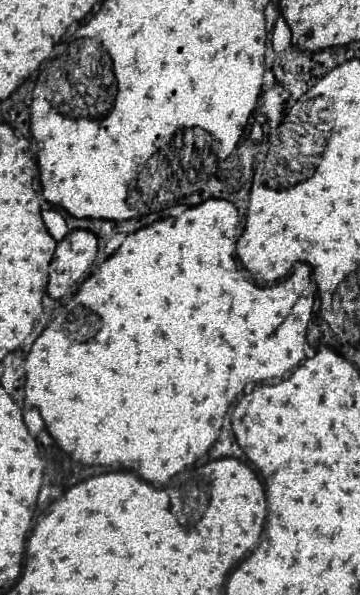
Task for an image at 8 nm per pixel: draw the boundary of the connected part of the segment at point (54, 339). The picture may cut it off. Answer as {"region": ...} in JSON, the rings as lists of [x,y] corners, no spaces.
{"region":[[[209,198],[189,210],[179,218],[167,218],[155,222],[131,234],[125,244],[87,278],[69,306],[69,312],[51,328],[47,328],[33,344],[25,358],[25,400],[26,409],[37,408],[45,420],[45,427],[52,438],[57,438],[61,448],[75,460],[83,464],[113,466],[117,470],[127,470],[139,474],[139,478],[156,486],[165,486],[167,482],[181,472],[183,466],[195,462],[201,454],[209,452],[211,446],[219,440],[224,417],[230,404],[243,392],[247,384],[266,383],[273,378],[291,372],[303,358],[303,344],[307,332],[307,320],[313,310],[313,284],[311,270],[306,263],[295,264],[287,278],[274,284],[259,285],[259,280],[238,264],[233,255],[236,253],[235,229],[239,223],[239,212],[229,200]]]}

